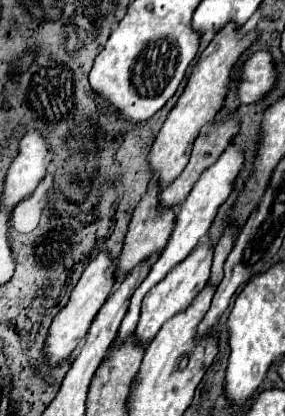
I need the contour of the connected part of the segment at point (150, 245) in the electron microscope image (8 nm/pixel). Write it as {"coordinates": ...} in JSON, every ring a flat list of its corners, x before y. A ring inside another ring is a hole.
{"coordinates":[[150,183,146,195,140,199,138,207,134,209,134,215,132,215,132,221,130,221,130,227,128,227,128,233,124,237,122,253,116,259,116,281,122,281,136,265,140,265,144,261,152,261,152,257,156,257,158,251,164,249,164,243,168,243,168,237,170,237,172,227,174,227,176,209,170,207,164,213,158,213,158,201,160,201,158,187,154,183]]}

